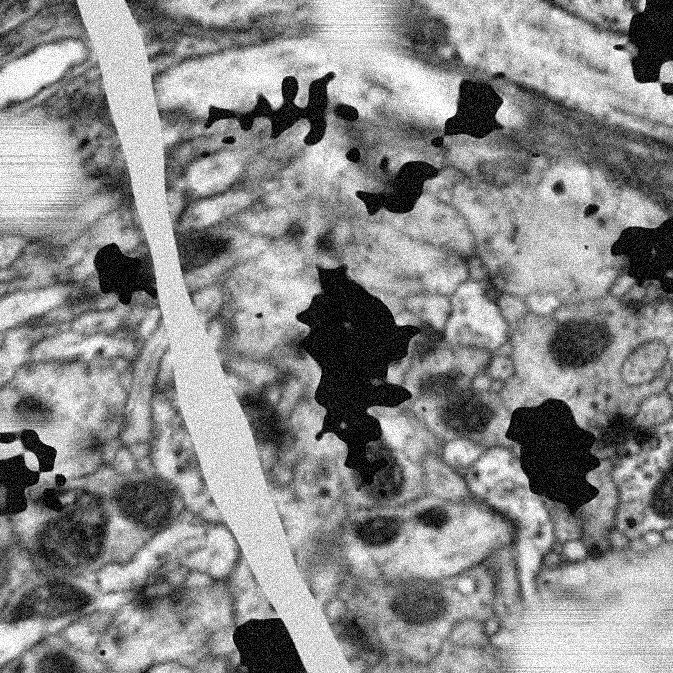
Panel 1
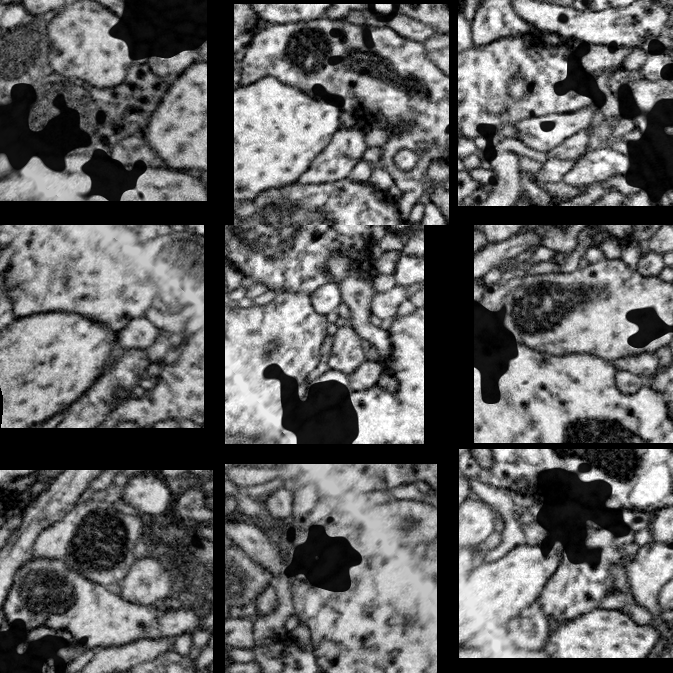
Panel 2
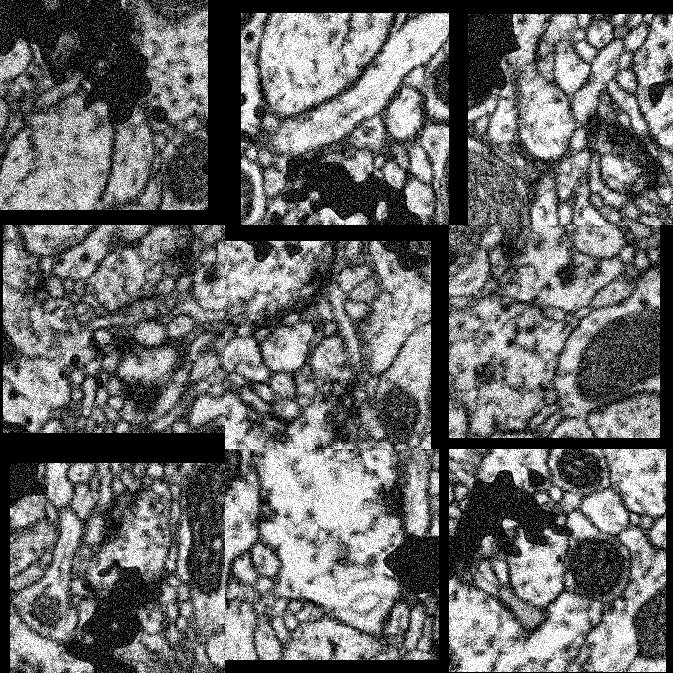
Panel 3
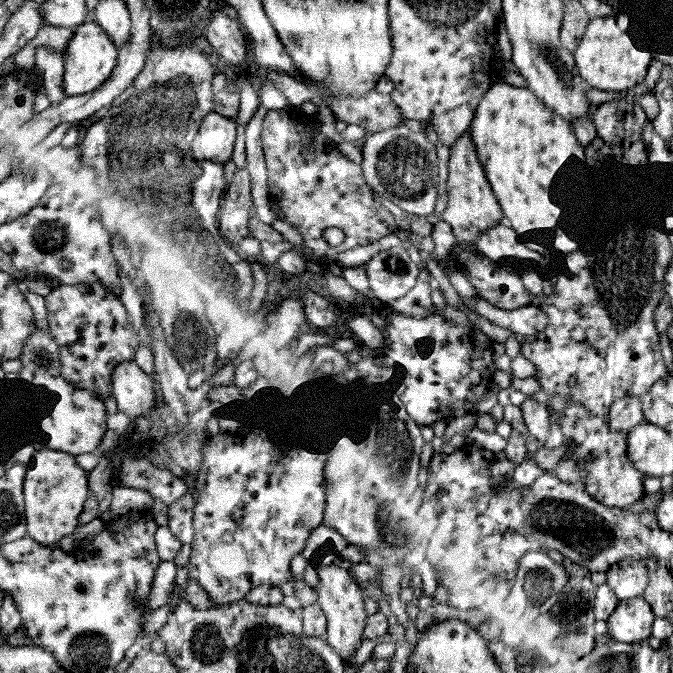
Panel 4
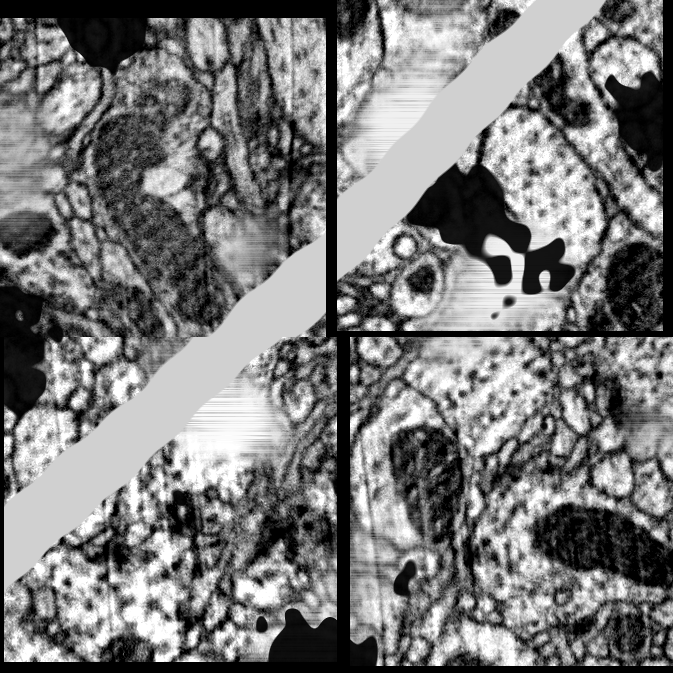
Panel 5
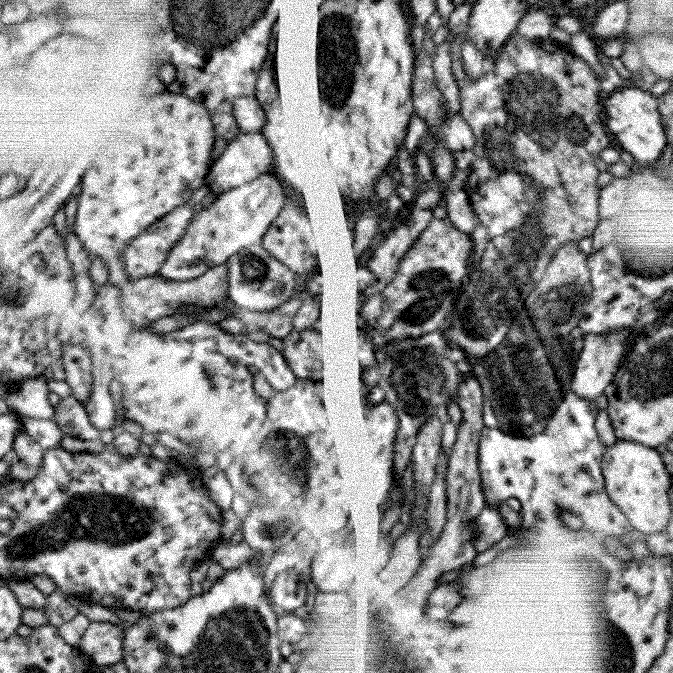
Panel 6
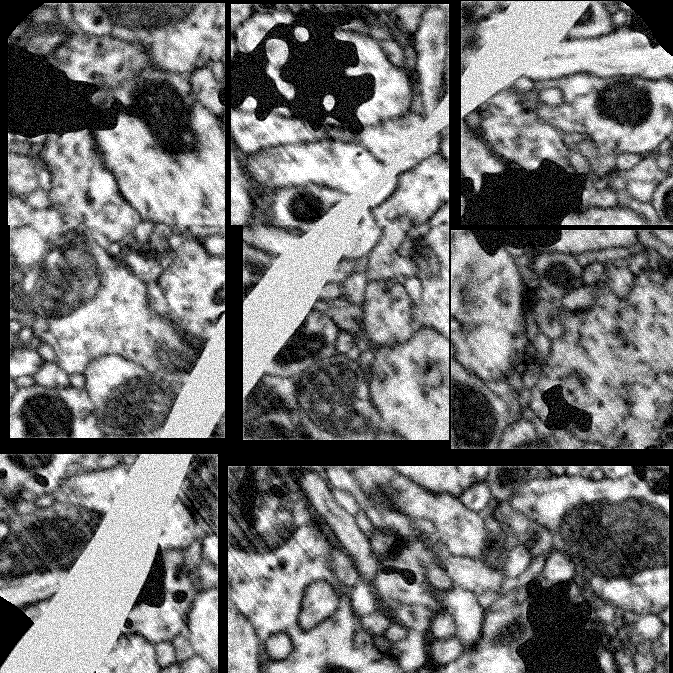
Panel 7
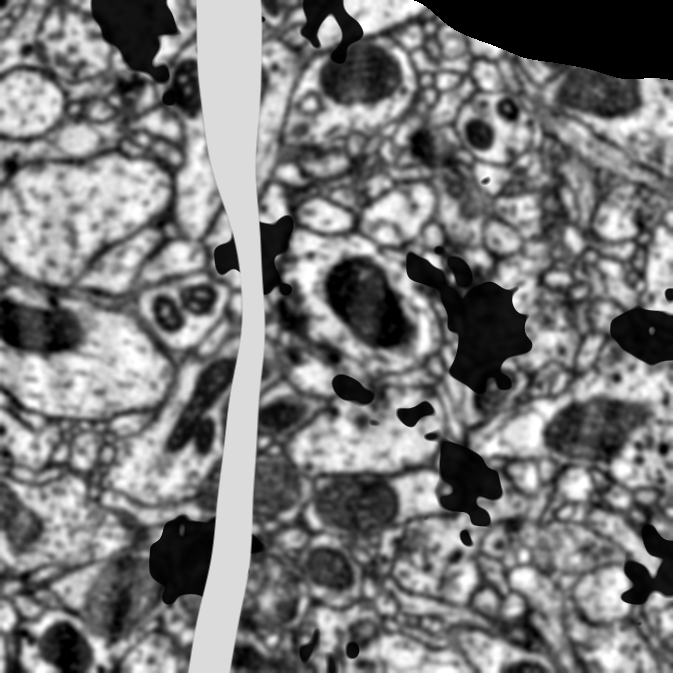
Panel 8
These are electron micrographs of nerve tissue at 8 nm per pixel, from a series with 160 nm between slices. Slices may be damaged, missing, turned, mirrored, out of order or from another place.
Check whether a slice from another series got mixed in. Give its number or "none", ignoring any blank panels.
1

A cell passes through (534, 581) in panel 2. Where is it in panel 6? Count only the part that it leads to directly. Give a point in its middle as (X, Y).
(667, 367)

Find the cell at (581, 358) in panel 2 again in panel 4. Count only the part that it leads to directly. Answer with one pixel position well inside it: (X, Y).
(260, 493)

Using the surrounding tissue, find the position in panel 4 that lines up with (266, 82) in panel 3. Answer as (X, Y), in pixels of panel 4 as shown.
(379, 41)

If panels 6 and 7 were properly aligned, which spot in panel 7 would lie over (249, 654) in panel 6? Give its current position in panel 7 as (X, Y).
(602, 552)

